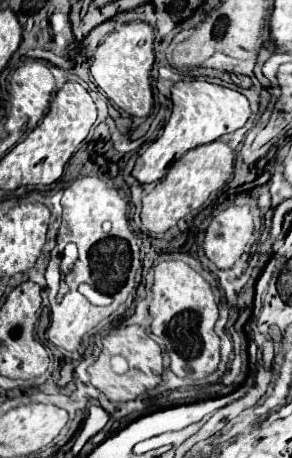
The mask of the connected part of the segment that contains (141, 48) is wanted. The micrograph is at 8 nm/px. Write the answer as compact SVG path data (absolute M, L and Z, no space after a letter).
M134 21L122 25L122 29L116 29L104 39L92 59L90 75L94 79L94 85L110 99L110 103L114 103L132 117L148 117L154 107L150 75L154 61L154 29L148 23Z

